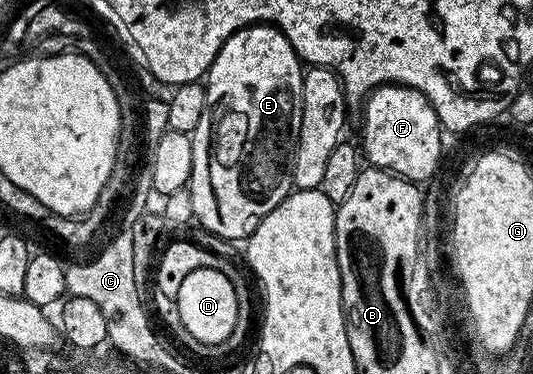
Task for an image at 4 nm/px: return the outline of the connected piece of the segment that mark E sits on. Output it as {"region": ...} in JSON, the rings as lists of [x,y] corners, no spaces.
{"region":[[[257,23],[254,27],[242,27],[240,31],[235,31],[227,38],[225,45],[217,53],[213,65],[208,69],[205,76],[205,86],[207,96],[205,97],[205,113],[201,113],[201,121],[197,121],[197,129],[190,134],[191,144],[196,149],[193,157],[193,169],[191,170],[191,181],[189,192],[192,199],[192,209],[195,215],[194,220],[201,223],[202,227],[209,232],[229,241],[240,241],[250,238],[256,231],[257,225],[281,201],[286,199],[293,190],[295,178],[293,177],[293,165],[295,164],[295,150],[299,144],[299,134],[301,133],[301,85],[303,84],[303,73],[305,67],[299,55],[293,49],[293,45],[274,25]]]}

